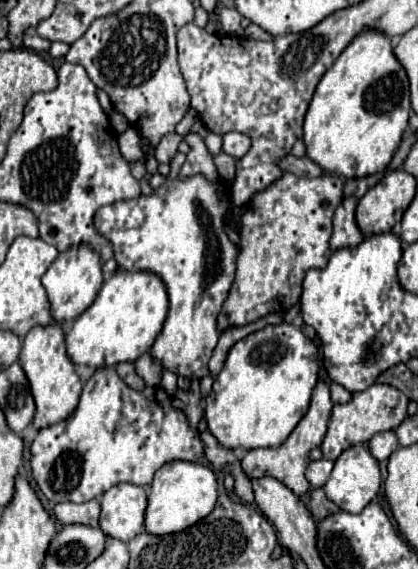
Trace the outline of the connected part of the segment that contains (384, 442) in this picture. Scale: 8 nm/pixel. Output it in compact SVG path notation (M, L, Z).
M384 431L384 433L376 433L370 441L368 441L370 453L378 459L378 461L386 461L390 457L392 451L398 449L398 439L394 431Z

